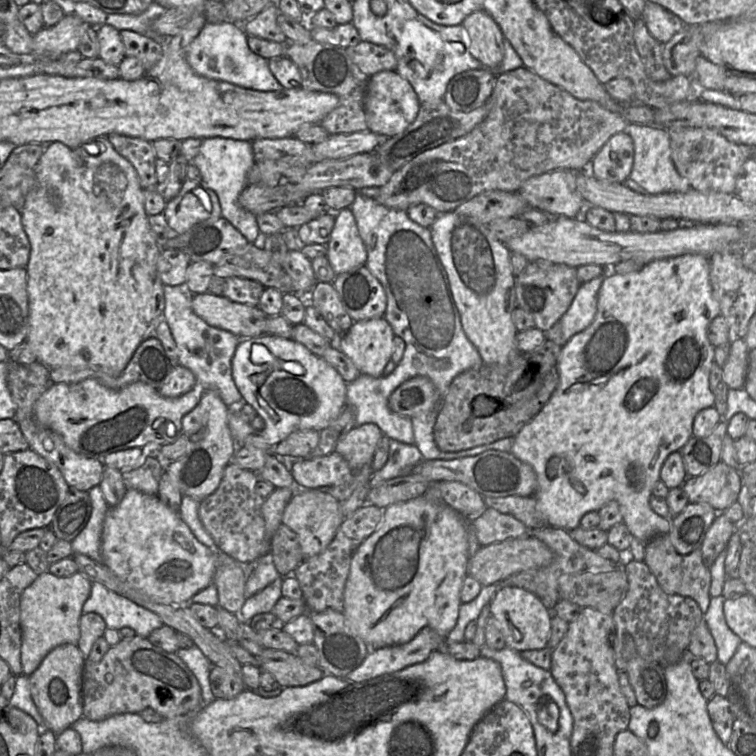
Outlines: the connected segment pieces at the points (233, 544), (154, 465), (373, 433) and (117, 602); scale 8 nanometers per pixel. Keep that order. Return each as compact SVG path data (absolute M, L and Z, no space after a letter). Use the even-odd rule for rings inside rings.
M229 463L218 488L199 506L199 519L215 545L241 563L251 563L270 552L269 534L261 507L265 499L255 492L258 474Z
M148 452L144 463L139 468L126 470L122 473L126 488L158 496L159 481L165 472L165 464L158 455Z
M374 423L355 426L341 437L335 447L355 472L364 465L371 463L378 444L383 436L381 429Z
M98 582L92 583L90 596L84 603L82 612L99 614L109 629L119 631L127 627L145 638L153 630L164 625L157 614L118 595Z

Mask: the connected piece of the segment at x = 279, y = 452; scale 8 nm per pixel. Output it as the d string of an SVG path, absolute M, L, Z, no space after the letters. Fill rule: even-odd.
M312 429L294 431L274 447L274 453L287 463L304 459L318 445L319 434Z

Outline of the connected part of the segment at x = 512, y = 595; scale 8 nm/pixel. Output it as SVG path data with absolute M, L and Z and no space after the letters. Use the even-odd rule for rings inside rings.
M499 586L488 606L490 616L497 621L506 647L517 652L546 647L551 631L552 612L535 594L519 587Z

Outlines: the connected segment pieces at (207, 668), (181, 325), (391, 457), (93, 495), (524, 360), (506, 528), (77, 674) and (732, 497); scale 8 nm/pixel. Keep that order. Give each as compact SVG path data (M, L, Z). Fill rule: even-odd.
M195 644L190 648L179 649L176 654L193 672L199 682L201 687L201 705L199 709L213 702L216 698L210 686L210 672L214 665Z
M164 285L165 307L163 319L167 322L178 350L178 363L196 377L205 390L215 390L222 401L232 410L237 410L243 398L232 377L232 358L240 338L229 331L207 324L192 309L192 296L185 286Z
M390 439L387 462L380 471L371 476L370 488L383 481L411 474L412 469L423 460L425 459L415 444Z
M99 485L91 488L88 493L92 504L91 516L85 528L72 540L71 545L74 553L101 562L101 537L109 505Z
M551 340L533 352L517 352L507 364L482 364L452 380L434 425L434 440L443 452L458 452L515 437L548 402L559 382L561 346Z
M487 508L481 516L472 519L471 525L481 546L530 534L530 529L521 521L492 508Z
M63 644L52 649L29 677L32 700L45 728L59 734L83 717L82 673L85 660L77 645Z
M724 462L696 477L687 477L681 486L690 503L706 503L718 513L738 500L743 482L738 470Z

